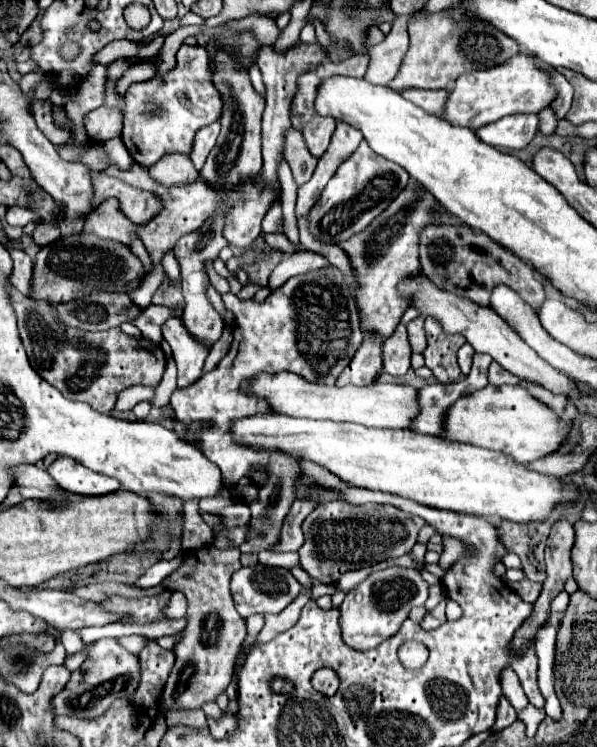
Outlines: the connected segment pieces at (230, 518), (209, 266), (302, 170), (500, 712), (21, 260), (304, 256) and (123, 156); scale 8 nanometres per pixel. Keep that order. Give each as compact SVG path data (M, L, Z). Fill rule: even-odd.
M237 503L229 509L223 509L223 511L217 511L217 515L221 515L225 519L225 527L233 527L233 525L245 525L249 523L251 519L251 513L249 513L249 507L245 503Z
M207 261L207 263L205 263L205 270L207 271L211 285L217 289L219 295L225 295L225 293L230 292L229 281L227 281L225 277L221 277L221 275L215 273L212 261Z
M293 127L285 141L285 161L289 163L289 167L293 171L293 179L295 179L297 187L301 187L303 183L307 183L311 179L313 169L317 165L317 157L313 157L309 153L301 131L297 131Z
M501 697L499 709L497 709L497 721L495 721L493 729L505 729L505 727L509 727L515 719L517 719L517 711L511 707L511 703L509 703L505 697Z
M9 249L9 253L11 253L11 259L13 259L11 283L15 285L17 291L21 291L25 297L29 297L31 285L33 285L33 261L21 249Z
M301 251L301 253L295 253L291 257L285 257L273 269L273 273L269 277L269 289L275 291L289 277L295 277L295 275L301 275L301 273L307 273L307 271L313 271L313 269L319 269L319 267L327 267L327 265L329 265L329 261L323 255L313 253L313 251Z
M121 137L103 141L103 143L99 143L99 147L105 151L105 155L109 159L109 165L117 165L119 169L129 169L135 163L133 157L129 157L129 153L127 153Z

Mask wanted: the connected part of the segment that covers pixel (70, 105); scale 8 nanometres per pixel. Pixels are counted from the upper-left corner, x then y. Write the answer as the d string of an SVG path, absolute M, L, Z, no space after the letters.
M95 65L77 85L77 89L69 93L69 101L65 103L67 115L73 122L71 137L77 144L87 143L89 139L83 139L83 127L81 119L85 113L97 109L103 101L103 87L105 87L105 67Z

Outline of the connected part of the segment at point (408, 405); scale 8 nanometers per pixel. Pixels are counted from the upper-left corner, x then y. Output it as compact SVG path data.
M261 371L251 379L243 379L241 389L245 395L265 401L275 413L289 417L307 417L307 419L331 419L331 421L351 421L365 427L389 427L389 429L407 429L413 413L417 413L417 391L407 385L381 385L373 383L367 387L357 385L323 385L307 381L295 373L267 373Z

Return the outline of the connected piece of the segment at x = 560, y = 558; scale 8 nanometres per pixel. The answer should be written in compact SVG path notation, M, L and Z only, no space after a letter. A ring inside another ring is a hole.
M559 519L551 527L549 543L545 549L545 567L547 567L547 579L543 583L543 591L539 599L535 601L533 617L529 619L529 625L525 625L525 637L529 637L529 629L537 629L545 617L549 617L549 601L563 591L563 585L567 577L571 577L571 547L575 543L575 531L573 525L567 519Z

